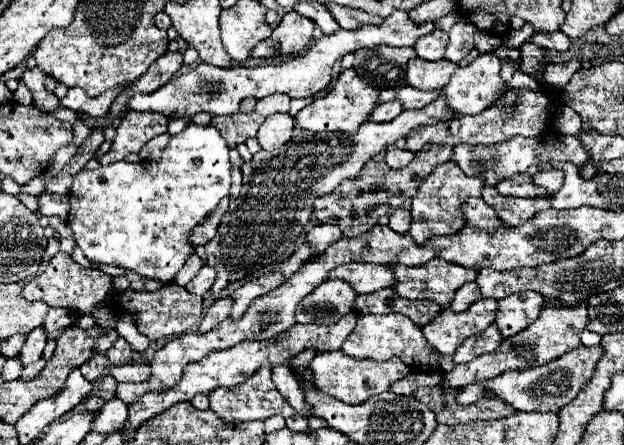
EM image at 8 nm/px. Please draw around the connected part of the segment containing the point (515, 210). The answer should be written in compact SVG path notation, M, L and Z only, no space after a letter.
M483 187L481 199L489 203L489 207L495 209L497 217L501 217L507 225L521 225L529 221L529 217L535 217L539 211L551 207L549 197L541 199L517 199L517 197L501 197L495 187Z

